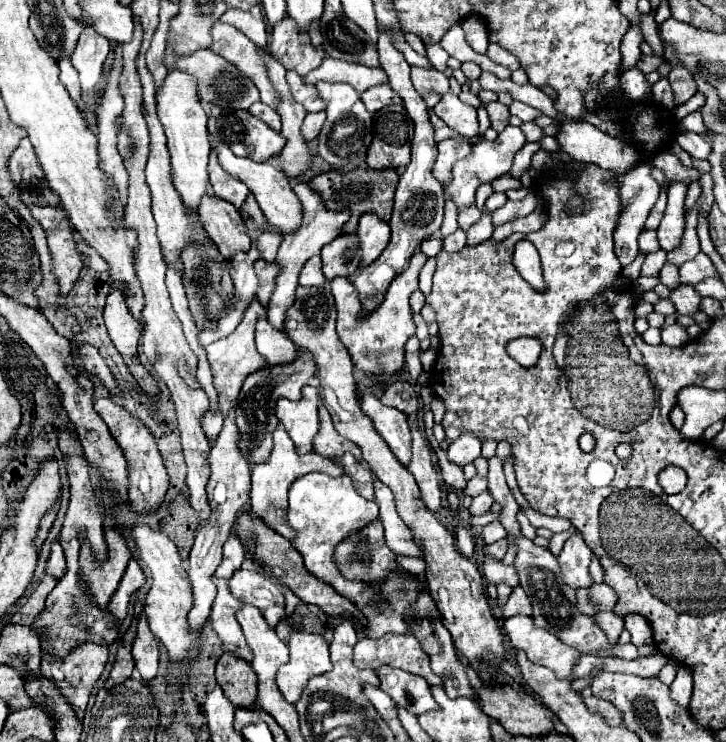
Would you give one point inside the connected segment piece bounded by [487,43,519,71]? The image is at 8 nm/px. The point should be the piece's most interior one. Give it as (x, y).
(495, 53)

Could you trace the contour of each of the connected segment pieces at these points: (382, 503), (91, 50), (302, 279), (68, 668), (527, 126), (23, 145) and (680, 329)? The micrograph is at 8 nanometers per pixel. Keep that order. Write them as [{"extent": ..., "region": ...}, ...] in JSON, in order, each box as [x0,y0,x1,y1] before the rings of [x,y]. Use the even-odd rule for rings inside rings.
[{"extent":[375,479,423,557],"region":[[[375,479],[375,501],[377,501],[379,509],[381,509],[379,517],[381,517],[383,527],[385,527],[387,547],[391,551],[395,551],[397,555],[423,557],[423,553],[419,551],[419,547],[415,545],[415,541],[411,537],[411,531],[407,529],[403,519],[397,515],[391,489],[387,485],[383,485],[383,483],[379,483],[377,479]]]},{"extent":[71,25,109,91],"region":[[[85,25],[75,53],[71,57],[75,69],[79,71],[79,79],[81,79],[81,89],[83,91],[91,91],[95,89],[101,73],[103,73],[103,61],[109,53],[109,39],[99,35],[93,25]]]},{"extent":[299,255,327,287],"region":[[[315,255],[305,263],[305,267],[299,275],[299,285],[301,287],[323,287],[325,283],[327,283],[327,279],[321,271],[321,257]]]},{"extent":[41,643,107,721],"region":[[[83,643],[77,649],[73,649],[67,659],[47,657],[47,653],[45,653],[43,661],[41,661],[41,677],[51,679],[55,683],[55,687],[61,689],[61,695],[67,699],[67,703],[73,707],[77,719],[81,721],[87,701],[89,701],[89,695],[91,695],[91,689],[97,683],[97,679],[101,677],[105,663],[107,663],[107,647],[95,645],[95,643]]]},{"extent":[521,123,545,141],"region":[[[523,123],[523,125],[521,125],[521,131],[525,133],[527,141],[539,141],[539,139],[545,137],[543,129],[541,129],[539,125],[535,125],[535,123]]]},{"extent":[9,137,59,205],"region":[[[29,137],[21,139],[19,147],[9,159],[9,173],[21,189],[23,203],[31,205],[57,205],[59,195],[47,185],[43,169],[37,165],[37,157]]]},{"extent":[661,323,689,347],"region":[[[673,323],[673,325],[665,327],[661,337],[663,337],[663,343],[669,345],[669,347],[681,347],[681,345],[685,345],[689,341],[687,329],[683,325],[679,325],[679,323]]]}]

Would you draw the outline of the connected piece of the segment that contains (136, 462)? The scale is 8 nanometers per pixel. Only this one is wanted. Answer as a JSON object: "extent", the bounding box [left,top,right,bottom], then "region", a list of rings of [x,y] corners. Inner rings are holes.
{"extent":[95,399,169,513],"region":[[[97,399],[95,401],[95,411],[99,411],[103,421],[109,425],[111,435],[115,437],[115,441],[125,451],[125,459],[127,459],[127,467],[129,467],[129,503],[131,503],[131,511],[135,511],[135,513],[153,513],[153,511],[157,511],[157,507],[163,503],[165,493],[169,489],[169,475],[167,475],[167,469],[163,465],[163,459],[161,459],[161,453],[157,449],[153,433],[149,431],[149,427],[145,423],[141,423],[141,419],[137,415],[133,415],[125,407],[117,405],[113,399]]]}

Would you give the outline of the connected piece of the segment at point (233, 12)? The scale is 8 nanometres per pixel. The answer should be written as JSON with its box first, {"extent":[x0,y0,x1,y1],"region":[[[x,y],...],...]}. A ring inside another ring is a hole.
{"extent":[221,5,267,47],"region":[[[257,5],[255,9],[241,11],[241,9],[227,9],[221,17],[223,23],[233,25],[241,33],[245,33],[255,45],[265,47],[267,45],[267,27],[265,27],[265,17],[261,7]]]}

